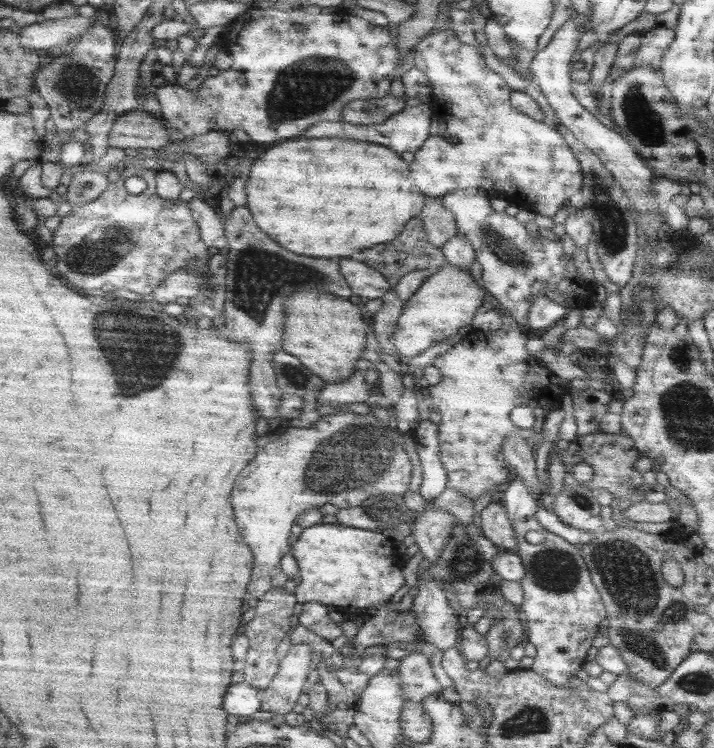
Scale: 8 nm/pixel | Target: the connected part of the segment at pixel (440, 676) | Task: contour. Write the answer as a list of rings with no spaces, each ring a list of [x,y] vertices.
[[[397,642],[397,644],[385,646],[383,652],[385,652],[387,658],[395,658],[395,660],[405,660],[411,654],[423,654],[423,656],[429,658],[429,662],[433,666],[433,674],[439,680],[441,688],[453,686],[451,678],[445,674],[443,664],[441,664],[443,662],[443,652],[437,646],[433,646],[431,642]]]

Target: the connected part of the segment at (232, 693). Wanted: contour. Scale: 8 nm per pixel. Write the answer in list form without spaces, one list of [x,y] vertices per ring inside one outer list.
[[[233,684],[227,690],[227,700],[223,704],[223,708],[227,708],[229,718],[237,720],[237,722],[245,722],[249,720],[251,714],[259,712],[263,708],[263,700],[261,700],[261,690],[251,686],[251,684]]]

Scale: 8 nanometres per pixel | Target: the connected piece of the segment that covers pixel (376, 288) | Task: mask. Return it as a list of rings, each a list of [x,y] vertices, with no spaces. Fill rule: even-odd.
[[[351,258],[341,260],[341,272],[343,276],[347,276],[347,282],[351,284],[353,292],[365,300],[375,300],[375,298],[383,300],[393,290],[389,278],[383,272],[363,262],[357,262]]]

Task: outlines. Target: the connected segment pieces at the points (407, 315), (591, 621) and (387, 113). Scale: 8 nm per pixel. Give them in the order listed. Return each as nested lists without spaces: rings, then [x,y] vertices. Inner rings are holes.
[[[445,264],[445,268],[429,276],[429,280],[421,286],[421,290],[405,304],[403,316],[399,320],[399,330],[395,332],[393,338],[397,358],[407,364],[409,358],[425,352],[427,348],[439,342],[445,342],[447,336],[459,334],[459,328],[471,324],[475,312],[485,300],[487,300],[487,290],[471,276],[469,270]]]
[[[515,480],[503,492],[503,508],[515,528],[515,534],[519,536],[517,548],[513,552],[523,558],[523,564],[527,568],[527,576],[521,582],[525,600],[519,610],[527,626],[527,640],[537,648],[535,664],[531,668],[551,680],[555,686],[569,690],[569,694],[575,694],[571,686],[575,682],[573,676],[581,670],[587,648],[593,646],[599,622],[605,620],[605,610],[597,586],[593,584],[593,578],[589,578],[587,564],[581,560],[583,552],[567,544],[567,540],[547,532],[535,518],[541,508],[539,496],[531,494],[521,480]],[[529,532],[543,534],[543,542],[527,542]]]
[[[391,94],[383,100],[355,100],[343,108],[341,122],[347,124],[357,124],[357,126],[379,126],[391,116],[403,112],[405,106],[405,96],[403,98],[393,98]]]

